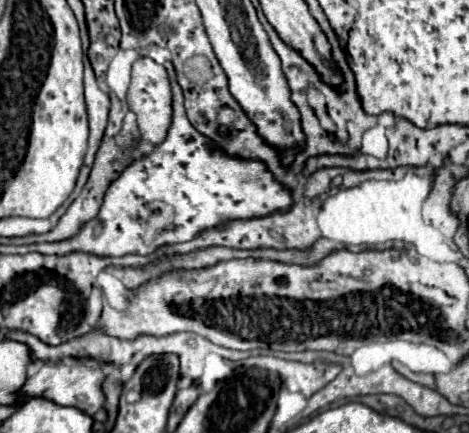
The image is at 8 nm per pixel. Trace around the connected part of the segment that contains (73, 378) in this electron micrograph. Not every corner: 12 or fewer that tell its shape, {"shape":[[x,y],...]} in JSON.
{"shape":[[36,362],[20,400],[46,398],[96,414],[104,404],[98,368]]}

